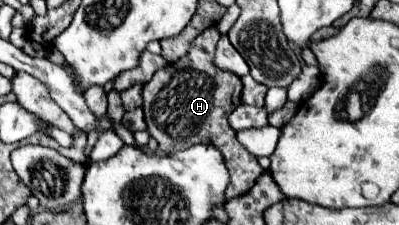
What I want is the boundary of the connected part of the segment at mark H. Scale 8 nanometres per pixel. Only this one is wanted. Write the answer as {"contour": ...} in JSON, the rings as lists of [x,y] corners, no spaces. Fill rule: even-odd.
{"contour":[[[209,28],[197,36],[189,54],[175,64],[169,64],[169,68],[155,72],[151,82],[143,86],[141,96],[147,130],[151,138],[157,140],[159,150],[177,152],[195,144],[211,144],[221,152],[221,156],[225,156],[231,176],[225,200],[233,200],[247,194],[265,170],[259,166],[257,158],[237,142],[235,132],[227,122],[229,114],[241,104],[241,78],[213,68],[213,54],[219,36],[217,28]]]}

